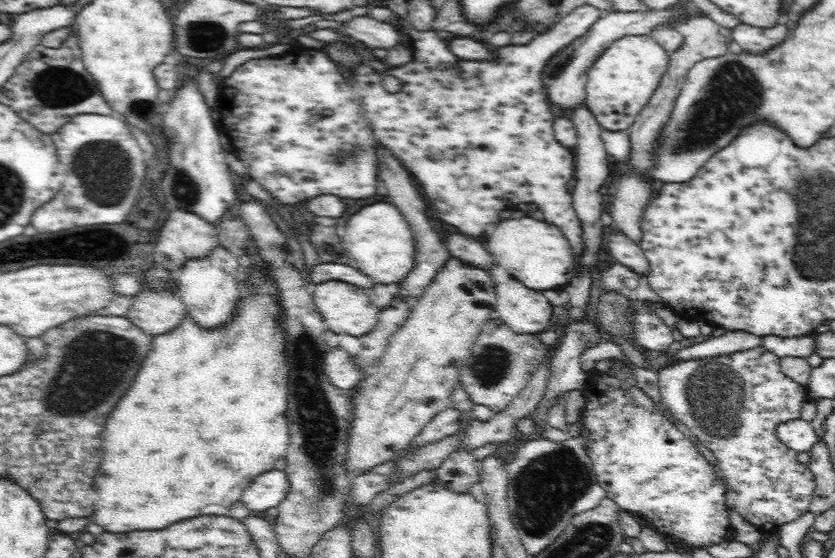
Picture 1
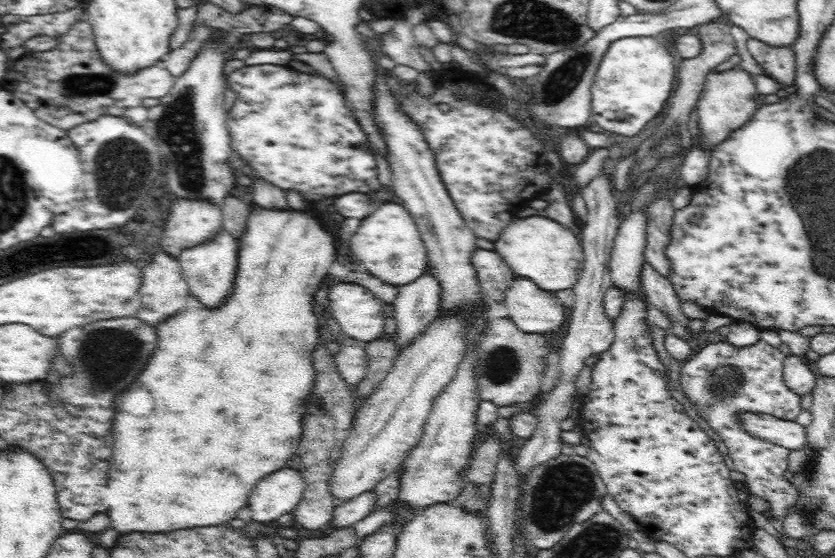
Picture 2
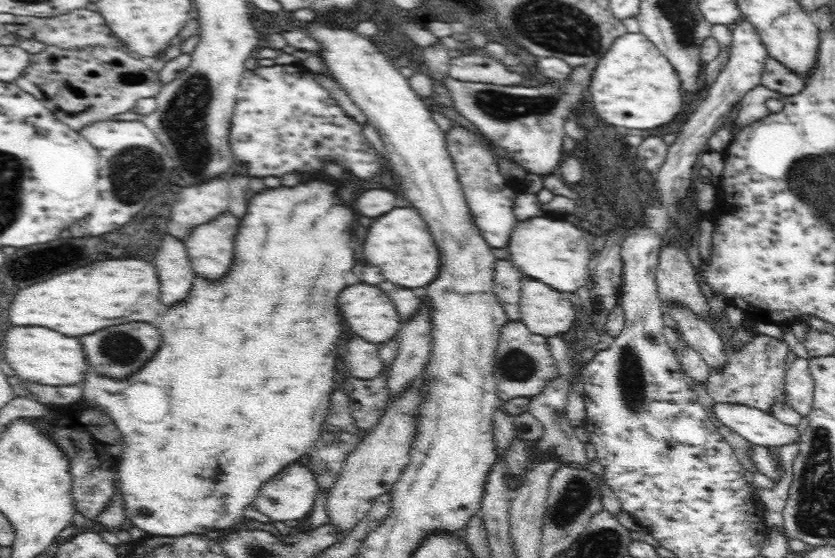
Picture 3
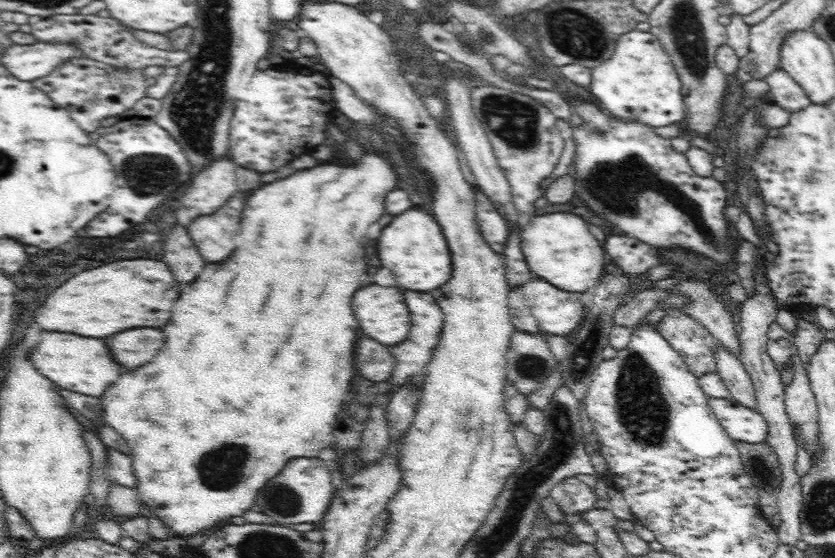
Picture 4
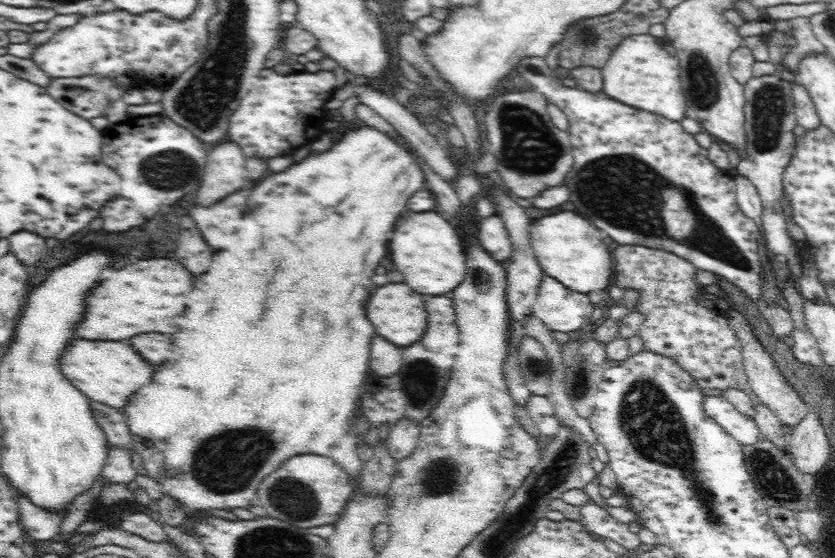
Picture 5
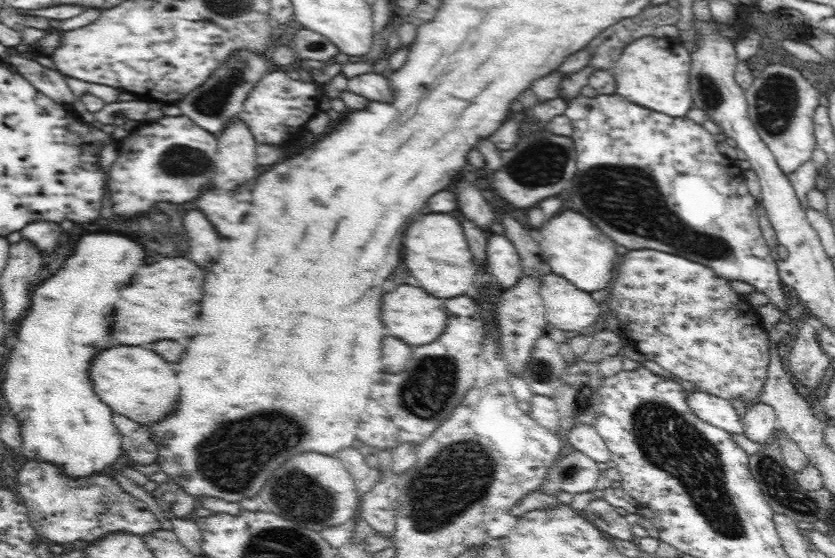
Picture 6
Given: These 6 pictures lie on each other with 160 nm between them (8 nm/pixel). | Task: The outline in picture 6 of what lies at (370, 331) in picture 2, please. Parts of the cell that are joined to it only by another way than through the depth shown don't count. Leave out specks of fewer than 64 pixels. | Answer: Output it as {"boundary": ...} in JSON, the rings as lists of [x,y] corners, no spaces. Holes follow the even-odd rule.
{"boundary":[[[402,284],[394,292],[382,296],[382,320],[388,328],[387,335],[401,338],[413,347],[435,341],[447,327],[444,324],[447,324],[448,318],[444,318],[444,316],[448,316],[444,299],[428,296],[428,292],[424,292],[424,288]]]}

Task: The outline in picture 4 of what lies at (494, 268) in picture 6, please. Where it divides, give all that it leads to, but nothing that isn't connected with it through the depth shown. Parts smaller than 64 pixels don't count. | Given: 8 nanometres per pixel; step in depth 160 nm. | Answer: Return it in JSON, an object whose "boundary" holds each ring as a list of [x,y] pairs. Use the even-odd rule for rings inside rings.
{"boundary":[[[482,190],[474,193],[474,195],[477,206],[475,208],[477,221],[484,241],[491,250],[503,254],[509,236],[508,222],[504,220],[498,208],[492,204],[492,200],[488,199]]]}

